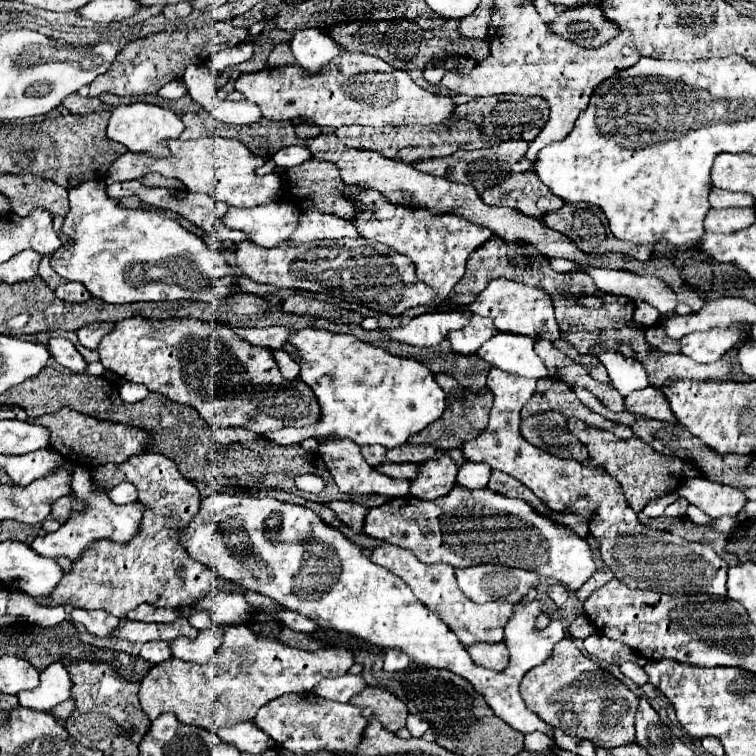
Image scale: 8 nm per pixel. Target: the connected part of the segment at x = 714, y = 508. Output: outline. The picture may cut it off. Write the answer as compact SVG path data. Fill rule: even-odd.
M688 478L678 486L678 496L686 498L690 504L698 506L712 518L736 516L748 498L732 486L724 486L706 478Z

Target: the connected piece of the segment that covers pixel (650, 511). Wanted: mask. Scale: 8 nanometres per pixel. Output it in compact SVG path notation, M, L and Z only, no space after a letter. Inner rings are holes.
M662 500L648 502L648 504L646 504L646 508L644 508L644 514L646 514L646 516L650 516L650 518L654 518L654 516L660 516L660 514L666 510L666 506L668 506L670 502L672 502L672 500L668 500L668 502L662 502Z

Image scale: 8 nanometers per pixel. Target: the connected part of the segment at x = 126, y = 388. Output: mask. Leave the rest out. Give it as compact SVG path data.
M122 382L122 402L134 404L134 402L144 400L146 396L148 396L146 386L138 386L138 384L132 384L132 382Z

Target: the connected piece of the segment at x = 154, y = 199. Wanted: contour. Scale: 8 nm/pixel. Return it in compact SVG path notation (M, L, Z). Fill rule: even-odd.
M128 180L128 182L120 182L120 184L110 184L106 188L108 196L110 198L126 198L126 196L138 196L142 202L146 204L152 204L156 208L162 208L162 210L172 210L184 218L188 218L190 222L194 222L196 226L204 228L206 232L210 232L212 236L216 236L218 240L228 240L228 242L242 242L246 240L246 234L240 232L240 230L230 230L224 226L224 222L220 218L216 218L214 214L214 200L208 196L208 194L192 194L188 190L168 190L168 188L150 188L150 186L144 186L142 182L138 180Z

